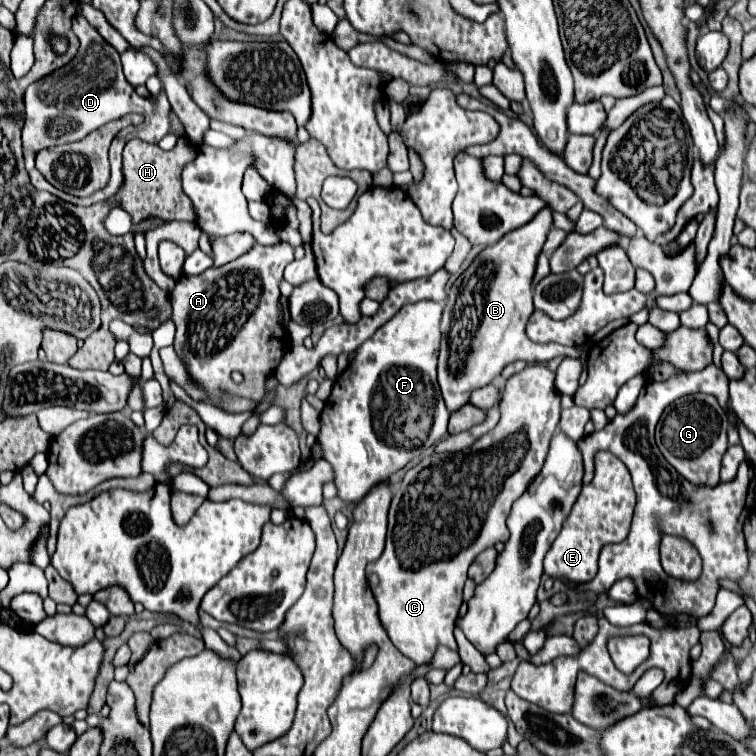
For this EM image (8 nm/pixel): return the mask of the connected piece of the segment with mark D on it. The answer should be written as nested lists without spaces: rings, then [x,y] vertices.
[[[83,16],[73,18],[73,32],[81,42],[77,56],[63,68],[33,82],[25,92],[23,156],[27,170],[35,168],[35,156],[43,148],[77,142],[125,114],[145,114],[145,98],[137,96],[135,88],[125,80],[119,52]]]

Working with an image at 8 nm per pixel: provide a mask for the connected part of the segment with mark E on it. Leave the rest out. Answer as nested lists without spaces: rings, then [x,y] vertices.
[[[599,452],[595,478],[587,486],[583,486],[569,518],[563,524],[561,534],[553,542],[549,554],[545,556],[545,574],[559,580],[563,578],[571,584],[592,580],[597,574],[599,550],[605,544],[623,542],[629,536],[633,508],[635,508],[635,492],[633,492],[629,470],[613,454]]]

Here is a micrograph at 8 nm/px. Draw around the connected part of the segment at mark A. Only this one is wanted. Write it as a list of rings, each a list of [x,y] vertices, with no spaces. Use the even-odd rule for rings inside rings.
[[[279,242],[275,246],[261,246],[255,244],[247,254],[241,258],[221,266],[221,268],[209,268],[203,274],[197,276],[181,276],[181,280],[175,286],[175,308],[173,308],[173,322],[177,326],[175,334],[175,352],[181,356],[183,364],[189,368],[191,380],[195,384],[201,384],[205,392],[209,392],[209,400],[219,406],[221,396],[241,396],[249,398],[255,404],[261,402],[261,396],[265,396],[265,380],[271,378],[277,364],[283,360],[285,352],[289,352],[289,336],[285,326],[279,322],[279,282],[283,280],[285,266],[293,260],[293,248],[285,242]],[[231,372],[243,372],[245,380],[243,384],[231,382]]]

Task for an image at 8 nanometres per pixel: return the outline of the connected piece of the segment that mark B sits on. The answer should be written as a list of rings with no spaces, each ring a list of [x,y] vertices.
[[[545,206],[541,212],[537,212],[537,216],[529,224],[505,234],[497,244],[483,248],[483,252],[473,260],[473,264],[451,286],[449,298],[443,310],[443,320],[441,320],[441,352],[439,352],[439,386],[449,412],[457,412],[457,408],[465,406],[473,390],[491,384],[491,380],[499,376],[501,370],[515,360],[523,360],[527,364],[535,364],[535,362],[545,364],[555,356],[579,358],[581,348],[577,346],[567,348],[555,342],[539,344],[525,336],[525,324],[535,310],[531,280],[535,276],[537,256],[541,254],[541,248],[551,228],[553,228],[553,210]]]

